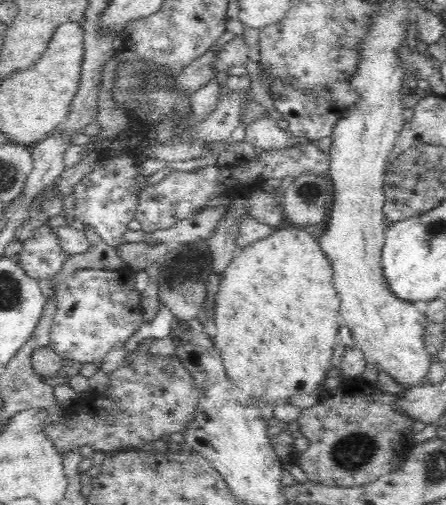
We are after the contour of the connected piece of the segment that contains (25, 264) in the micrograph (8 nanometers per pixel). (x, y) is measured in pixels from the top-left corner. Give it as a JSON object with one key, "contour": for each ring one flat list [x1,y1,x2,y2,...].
{"contour":[[40,225,22,242,20,266,32,279,52,280,65,267,70,257,59,242,57,228]]}

